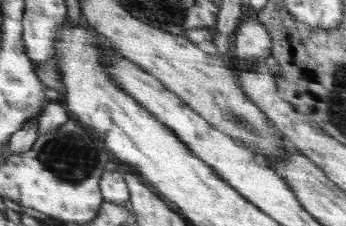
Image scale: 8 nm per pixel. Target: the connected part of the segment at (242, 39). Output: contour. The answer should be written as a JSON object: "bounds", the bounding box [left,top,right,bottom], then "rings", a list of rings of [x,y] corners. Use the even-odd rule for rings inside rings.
{"bounds":[232,18,273,59],"rings":[[[258,18],[241,20],[232,40],[235,53],[239,59],[260,59],[268,57],[273,47],[273,38],[266,26]]]}

